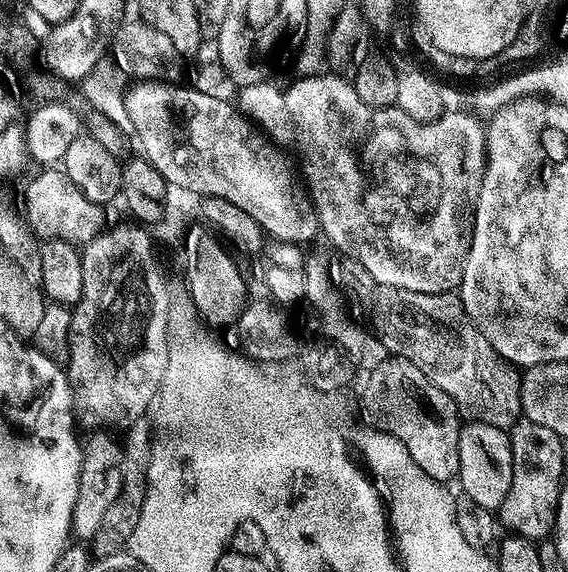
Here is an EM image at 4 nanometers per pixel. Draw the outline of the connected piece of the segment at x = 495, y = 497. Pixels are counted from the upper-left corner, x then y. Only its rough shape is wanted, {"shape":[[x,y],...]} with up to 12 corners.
{"shape":[[466,420],[459,482],[468,500],[500,510],[511,487],[506,430]]}

